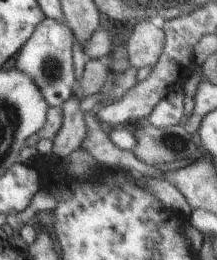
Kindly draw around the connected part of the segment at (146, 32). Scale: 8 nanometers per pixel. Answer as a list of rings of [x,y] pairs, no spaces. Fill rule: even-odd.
[[[149,20],[130,24],[126,48],[130,67],[152,67],[159,61],[165,43],[163,29],[158,28]]]

